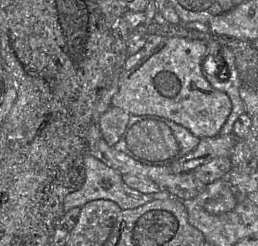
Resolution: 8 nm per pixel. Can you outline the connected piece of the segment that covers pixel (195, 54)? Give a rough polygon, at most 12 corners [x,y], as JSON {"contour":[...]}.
{"contour":[[169,37],[124,70],[112,106],[218,136],[229,96],[207,42]]}

